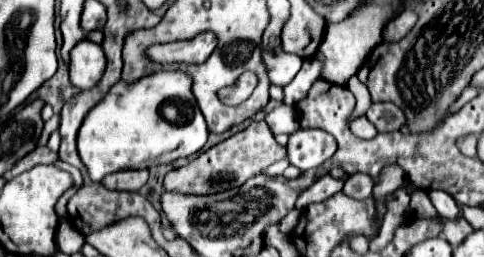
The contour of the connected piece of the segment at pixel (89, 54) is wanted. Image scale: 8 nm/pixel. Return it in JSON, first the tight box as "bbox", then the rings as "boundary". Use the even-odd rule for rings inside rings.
{"bbox":[69,39,105,89],"boundary":[[[83,39],[79,41],[69,57],[69,77],[71,83],[75,87],[83,89],[91,89],[97,85],[97,81],[101,79],[103,71],[105,71],[105,53],[101,49],[101,45]]]}

